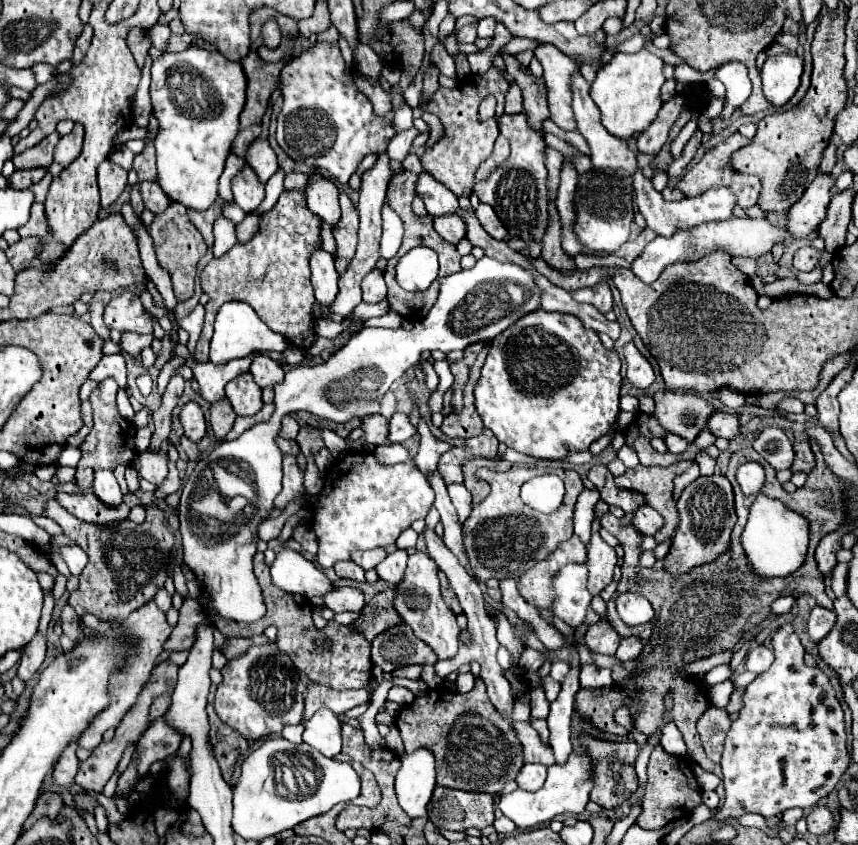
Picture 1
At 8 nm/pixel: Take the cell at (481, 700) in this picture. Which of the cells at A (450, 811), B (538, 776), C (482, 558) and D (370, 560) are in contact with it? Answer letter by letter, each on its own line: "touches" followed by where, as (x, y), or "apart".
A: touches (467, 790)
B: touches (519, 772)
C: apart
D: apart

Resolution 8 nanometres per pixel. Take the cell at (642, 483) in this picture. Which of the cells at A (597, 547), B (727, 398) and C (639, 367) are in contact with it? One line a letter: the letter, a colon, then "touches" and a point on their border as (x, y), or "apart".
A: apart
B: apart
C: apart

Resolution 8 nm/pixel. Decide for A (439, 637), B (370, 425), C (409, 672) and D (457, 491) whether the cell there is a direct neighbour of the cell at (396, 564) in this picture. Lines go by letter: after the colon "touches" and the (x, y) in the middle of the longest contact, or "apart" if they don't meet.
A: touches (405, 570)
B: apart
C: apart
D: apart

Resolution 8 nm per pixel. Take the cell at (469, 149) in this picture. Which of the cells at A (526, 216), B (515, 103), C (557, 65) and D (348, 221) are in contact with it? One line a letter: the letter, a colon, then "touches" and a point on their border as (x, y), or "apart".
A: touches (498, 124)
B: touches (504, 99)
C: apart
D: apart

